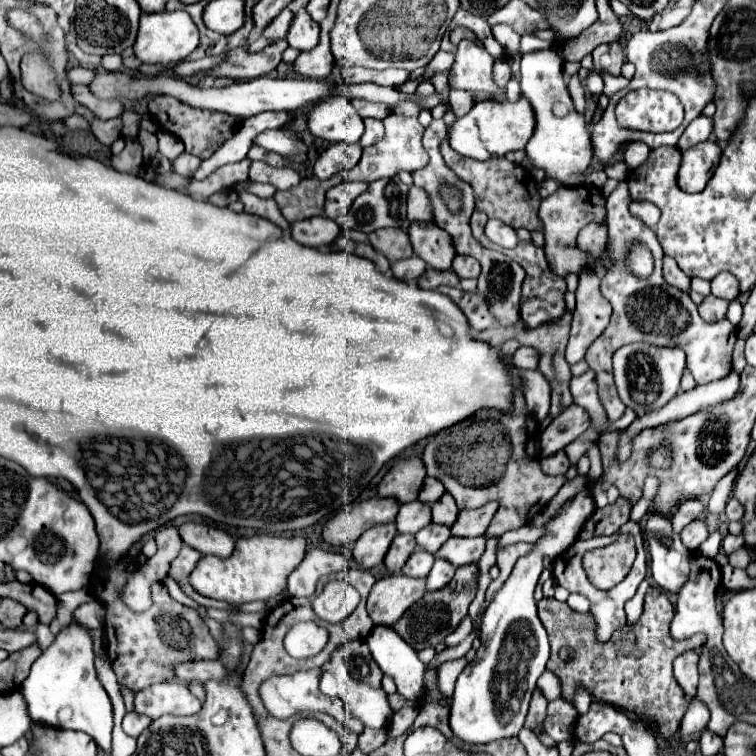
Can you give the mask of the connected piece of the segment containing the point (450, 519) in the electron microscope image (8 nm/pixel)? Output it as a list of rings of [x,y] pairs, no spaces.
[[[444,493],[436,503],[430,505],[432,507],[432,521],[434,523],[444,523],[444,525],[452,525],[458,517],[458,505],[452,499],[450,493]]]

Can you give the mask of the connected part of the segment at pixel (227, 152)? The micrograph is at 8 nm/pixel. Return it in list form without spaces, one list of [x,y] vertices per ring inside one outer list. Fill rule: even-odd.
[[[260,113],[256,117],[250,117],[248,121],[242,123],[242,127],[234,133],[232,139],[222,143],[214,151],[212,157],[202,161],[202,165],[194,173],[194,179],[206,179],[216,167],[222,167],[224,163],[236,163],[236,161],[244,159],[258,133],[268,131],[268,129],[284,127],[290,121],[290,117],[292,117],[292,113]]]

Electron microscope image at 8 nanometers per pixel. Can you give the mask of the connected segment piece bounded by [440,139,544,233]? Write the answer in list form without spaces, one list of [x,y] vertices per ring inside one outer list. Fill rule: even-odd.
[[[448,139],[442,141],[440,151],[442,151],[444,163],[462,181],[466,181],[474,189],[476,211],[486,213],[490,219],[500,219],[500,221],[512,225],[514,229],[528,229],[530,233],[532,231],[544,231],[544,225],[538,217],[538,207],[542,203],[542,197],[538,195],[536,181],[522,165],[510,163],[506,157],[496,157],[490,161],[476,161],[476,159],[462,157],[448,145]]]

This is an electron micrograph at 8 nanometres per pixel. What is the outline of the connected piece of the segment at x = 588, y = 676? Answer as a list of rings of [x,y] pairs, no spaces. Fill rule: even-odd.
[[[650,587],[644,597],[644,611],[640,619],[634,625],[614,631],[612,639],[606,643],[594,637],[594,619],[590,619],[588,613],[568,613],[568,605],[556,599],[544,597],[538,603],[538,617],[548,631],[552,647],[548,669],[560,677],[564,699],[570,699],[580,683],[600,703],[610,703],[618,709],[658,719],[664,739],[670,739],[676,733],[688,703],[684,689],[672,675],[672,661],[690,649],[698,649],[704,643],[704,635],[694,635],[682,641],[670,635],[674,607],[666,593]]]

